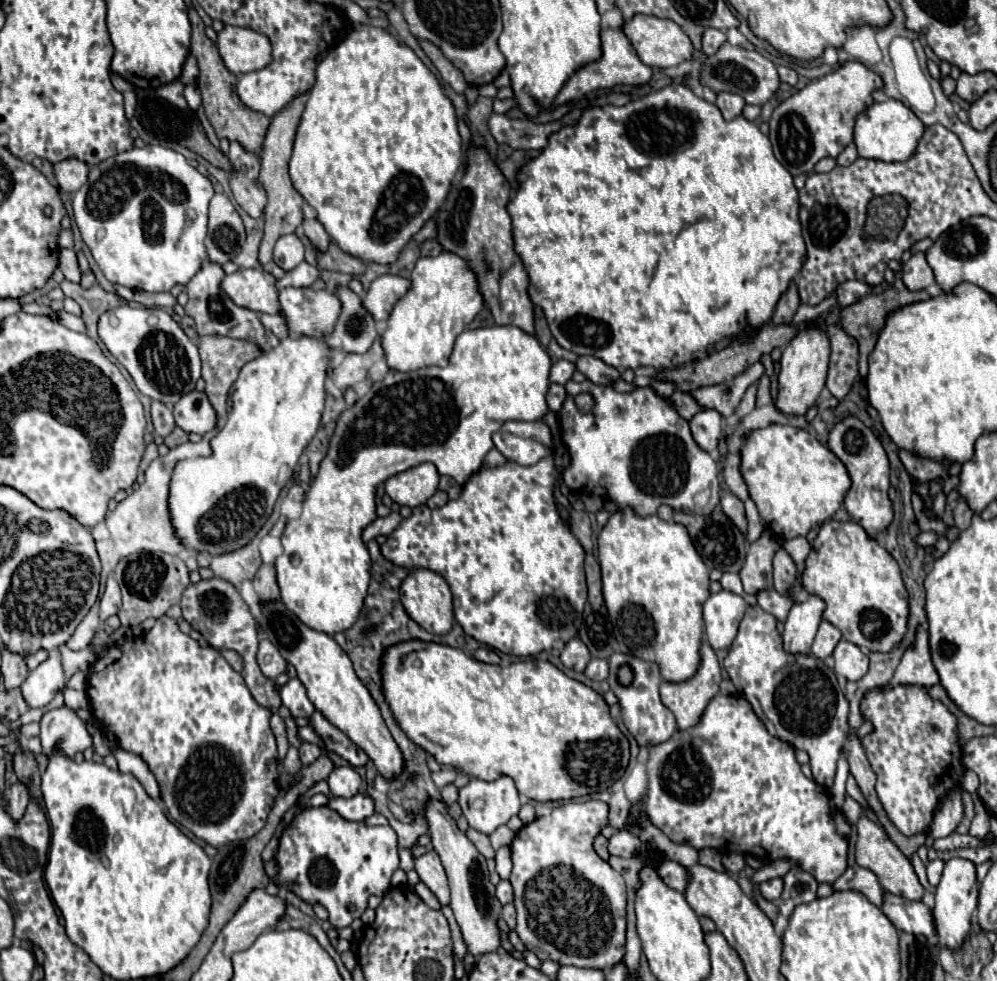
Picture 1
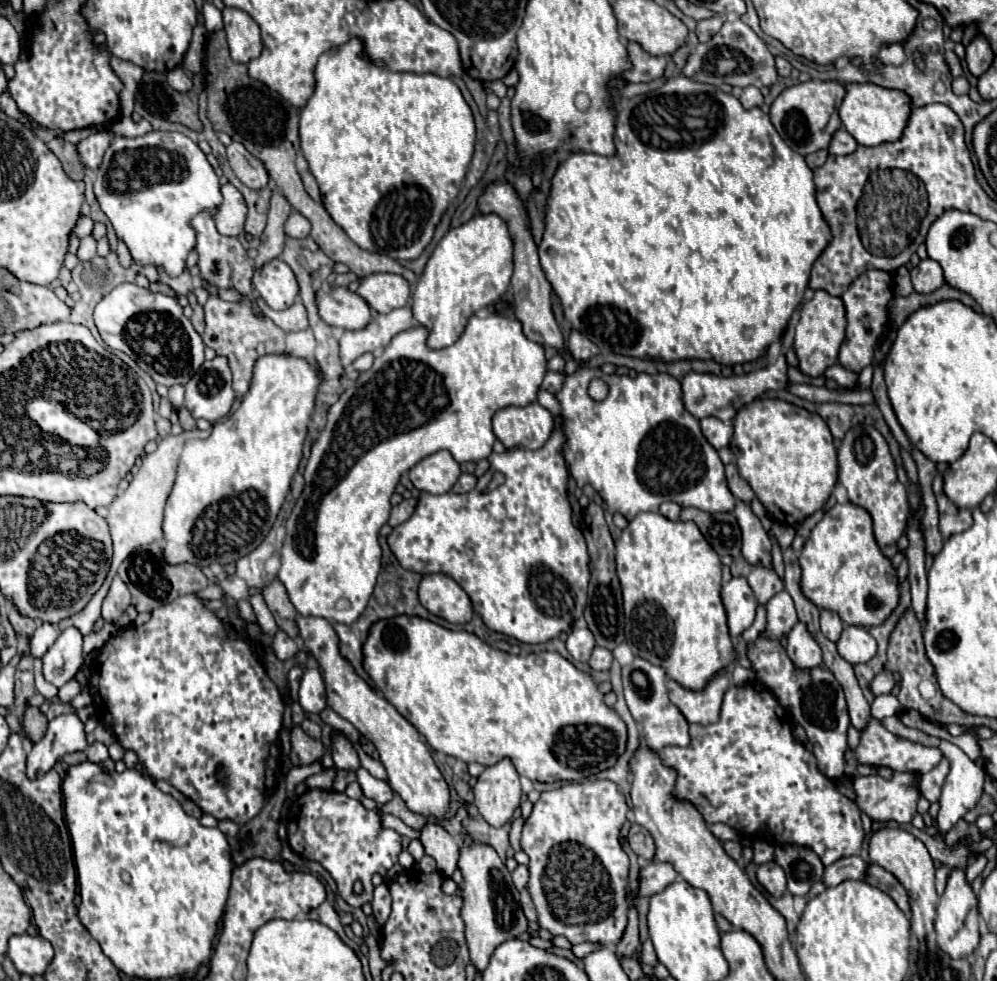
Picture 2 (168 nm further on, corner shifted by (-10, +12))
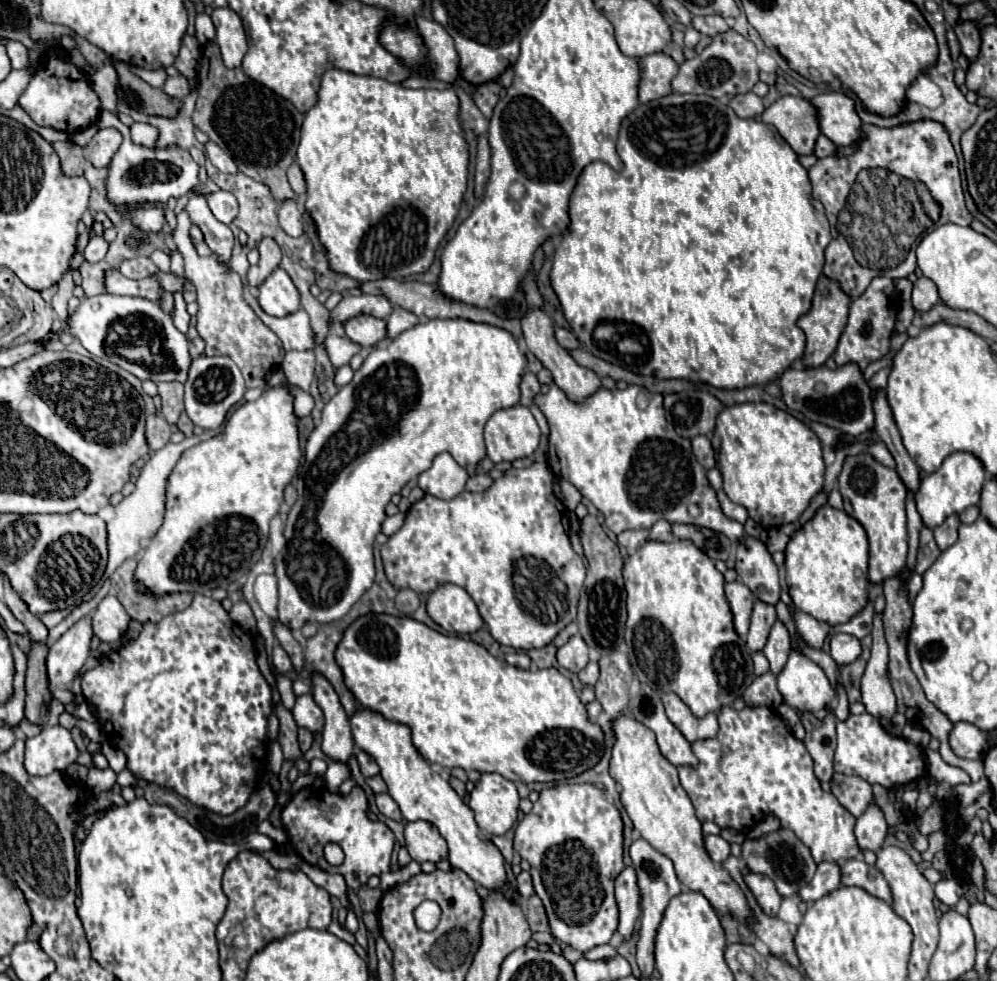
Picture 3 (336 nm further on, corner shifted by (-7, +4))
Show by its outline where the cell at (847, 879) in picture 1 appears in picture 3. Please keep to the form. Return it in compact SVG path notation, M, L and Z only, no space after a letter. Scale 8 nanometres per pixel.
M823 861L823 863L819 863L813 881L807 887L803 887L803 891L799 891L799 895L805 903L811 903L839 887L841 887L841 867L837 863Z

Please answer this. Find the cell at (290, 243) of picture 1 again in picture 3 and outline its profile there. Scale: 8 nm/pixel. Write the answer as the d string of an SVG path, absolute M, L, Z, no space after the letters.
M281 203L279 205L279 225L281 229L291 235L291 237L301 237L305 231L303 231L303 221L301 221L301 209L297 203Z

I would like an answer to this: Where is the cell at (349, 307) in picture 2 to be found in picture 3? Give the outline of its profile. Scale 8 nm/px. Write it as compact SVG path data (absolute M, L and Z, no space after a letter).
M357 315L347 319L343 323L343 329L353 343L359 343L363 347L375 347L383 341L383 335L387 335L383 323L383 319L375 319L371 315Z

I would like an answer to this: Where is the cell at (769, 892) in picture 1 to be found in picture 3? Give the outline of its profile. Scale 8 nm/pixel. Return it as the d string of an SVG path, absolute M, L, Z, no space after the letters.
M759 873L745 875L745 883L753 891L763 911L767 911L767 915L777 915L779 905L781 905L781 895L777 893L775 883L767 875L759 875Z

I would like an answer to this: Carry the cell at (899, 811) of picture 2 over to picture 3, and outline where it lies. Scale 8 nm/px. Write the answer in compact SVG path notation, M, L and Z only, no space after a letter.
M873 801L869 803L869 807L865 809L865 813L857 819L855 823L855 837L861 849L871 849L877 851L885 839L887 833L887 821L883 811L879 809L879 805L875 805Z

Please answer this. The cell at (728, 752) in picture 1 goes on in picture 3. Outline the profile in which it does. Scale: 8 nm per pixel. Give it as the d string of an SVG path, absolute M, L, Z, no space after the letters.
M725 705L719 711L719 733L713 739L699 739L691 743L695 757L699 759L697 767L679 765L679 779L683 789L687 791L699 821L713 821L721 829L735 829L739 833L749 833L755 823L773 815L781 821L781 827L791 829L809 849L815 863L821 861L849 861L861 855L853 825L855 817L837 801L835 795L825 793L813 775L813 759L807 753L805 745L797 741L779 717L777 711L771 707L745 707L735 711L733 707Z

